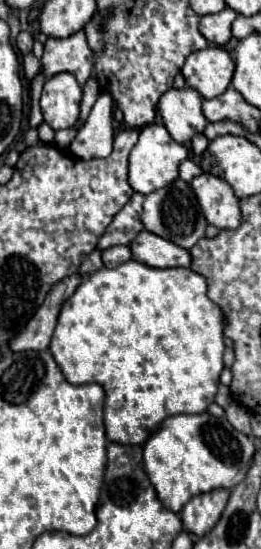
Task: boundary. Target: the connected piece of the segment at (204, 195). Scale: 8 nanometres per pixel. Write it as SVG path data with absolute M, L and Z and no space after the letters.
M201 174L195 176L189 184L209 224L217 228L237 228L241 224L239 198L235 198L225 180L213 174Z

